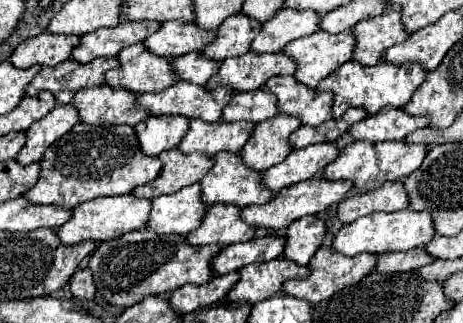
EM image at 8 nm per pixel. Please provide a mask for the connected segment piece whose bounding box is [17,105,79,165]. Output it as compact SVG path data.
M61 105L51 109L43 119L35 121L27 129L27 143L19 151L17 161L23 165L31 165L43 157L43 151L53 145L61 135L73 129L73 125L79 123L79 113L73 109L73 105Z

